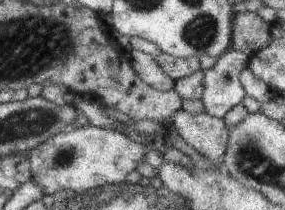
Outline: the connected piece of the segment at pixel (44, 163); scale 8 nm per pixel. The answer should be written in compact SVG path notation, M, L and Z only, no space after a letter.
M88 125L77 127L72 132L56 134L42 142L38 148L27 154L32 170L31 179L40 186L44 194L58 190L85 193L98 186L117 185L124 182L129 173L146 163L147 148L114 129Z

